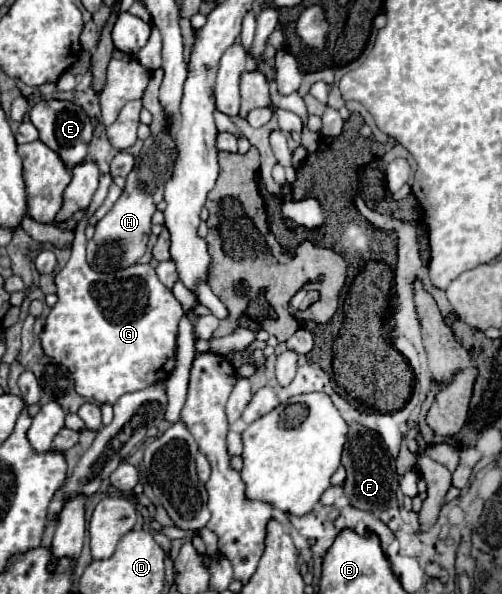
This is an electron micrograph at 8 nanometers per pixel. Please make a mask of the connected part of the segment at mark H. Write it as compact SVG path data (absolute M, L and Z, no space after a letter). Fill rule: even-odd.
M149 84L143 94L143 106L153 114L153 122L149 124L151 136L143 142L135 168L127 176L123 194L107 212L107 216L95 226L95 236L87 244L87 262L97 272L113 272L139 262L147 250L151 218L157 210L157 204L163 200L163 186L171 180L171 170L175 168L175 140L171 130L163 130L163 106L159 106L159 94L153 90L153 84Z

